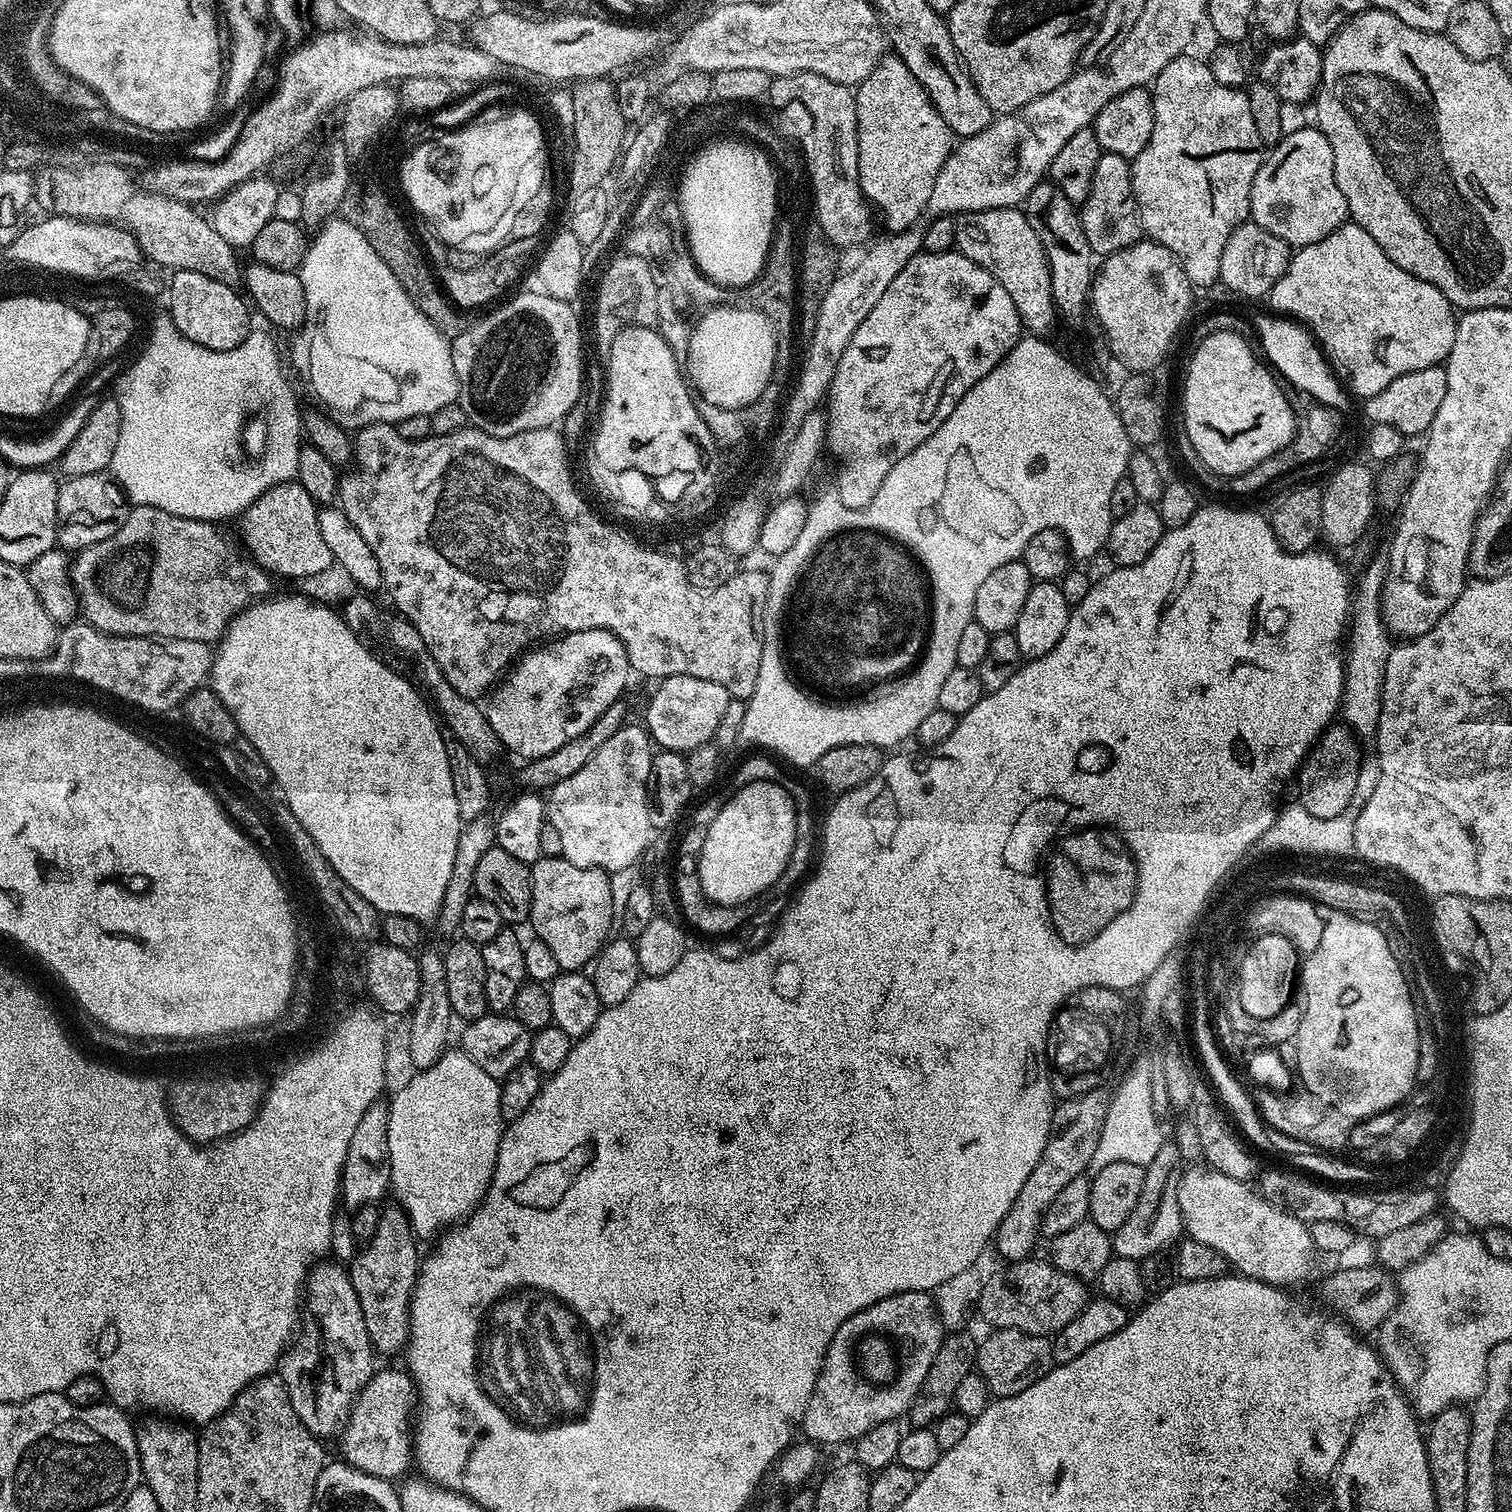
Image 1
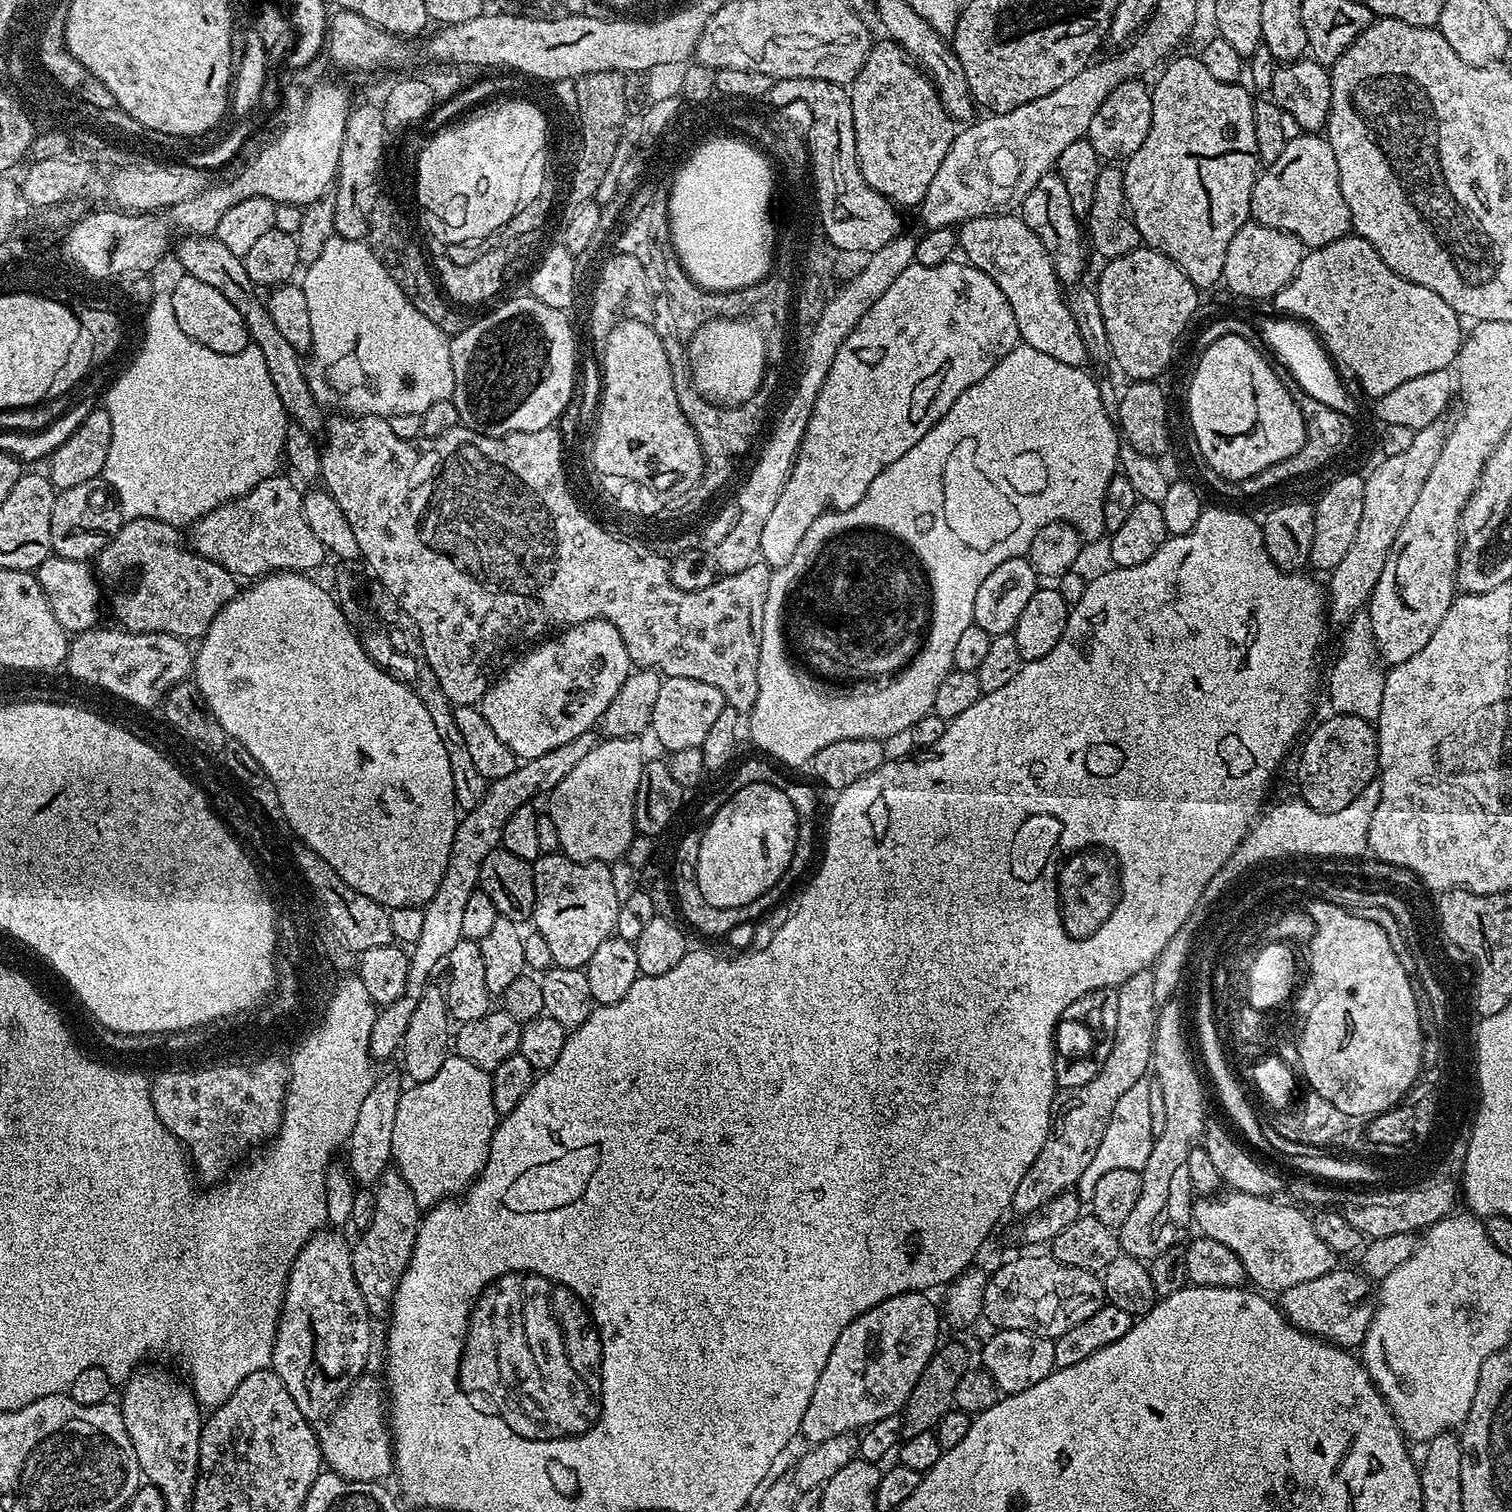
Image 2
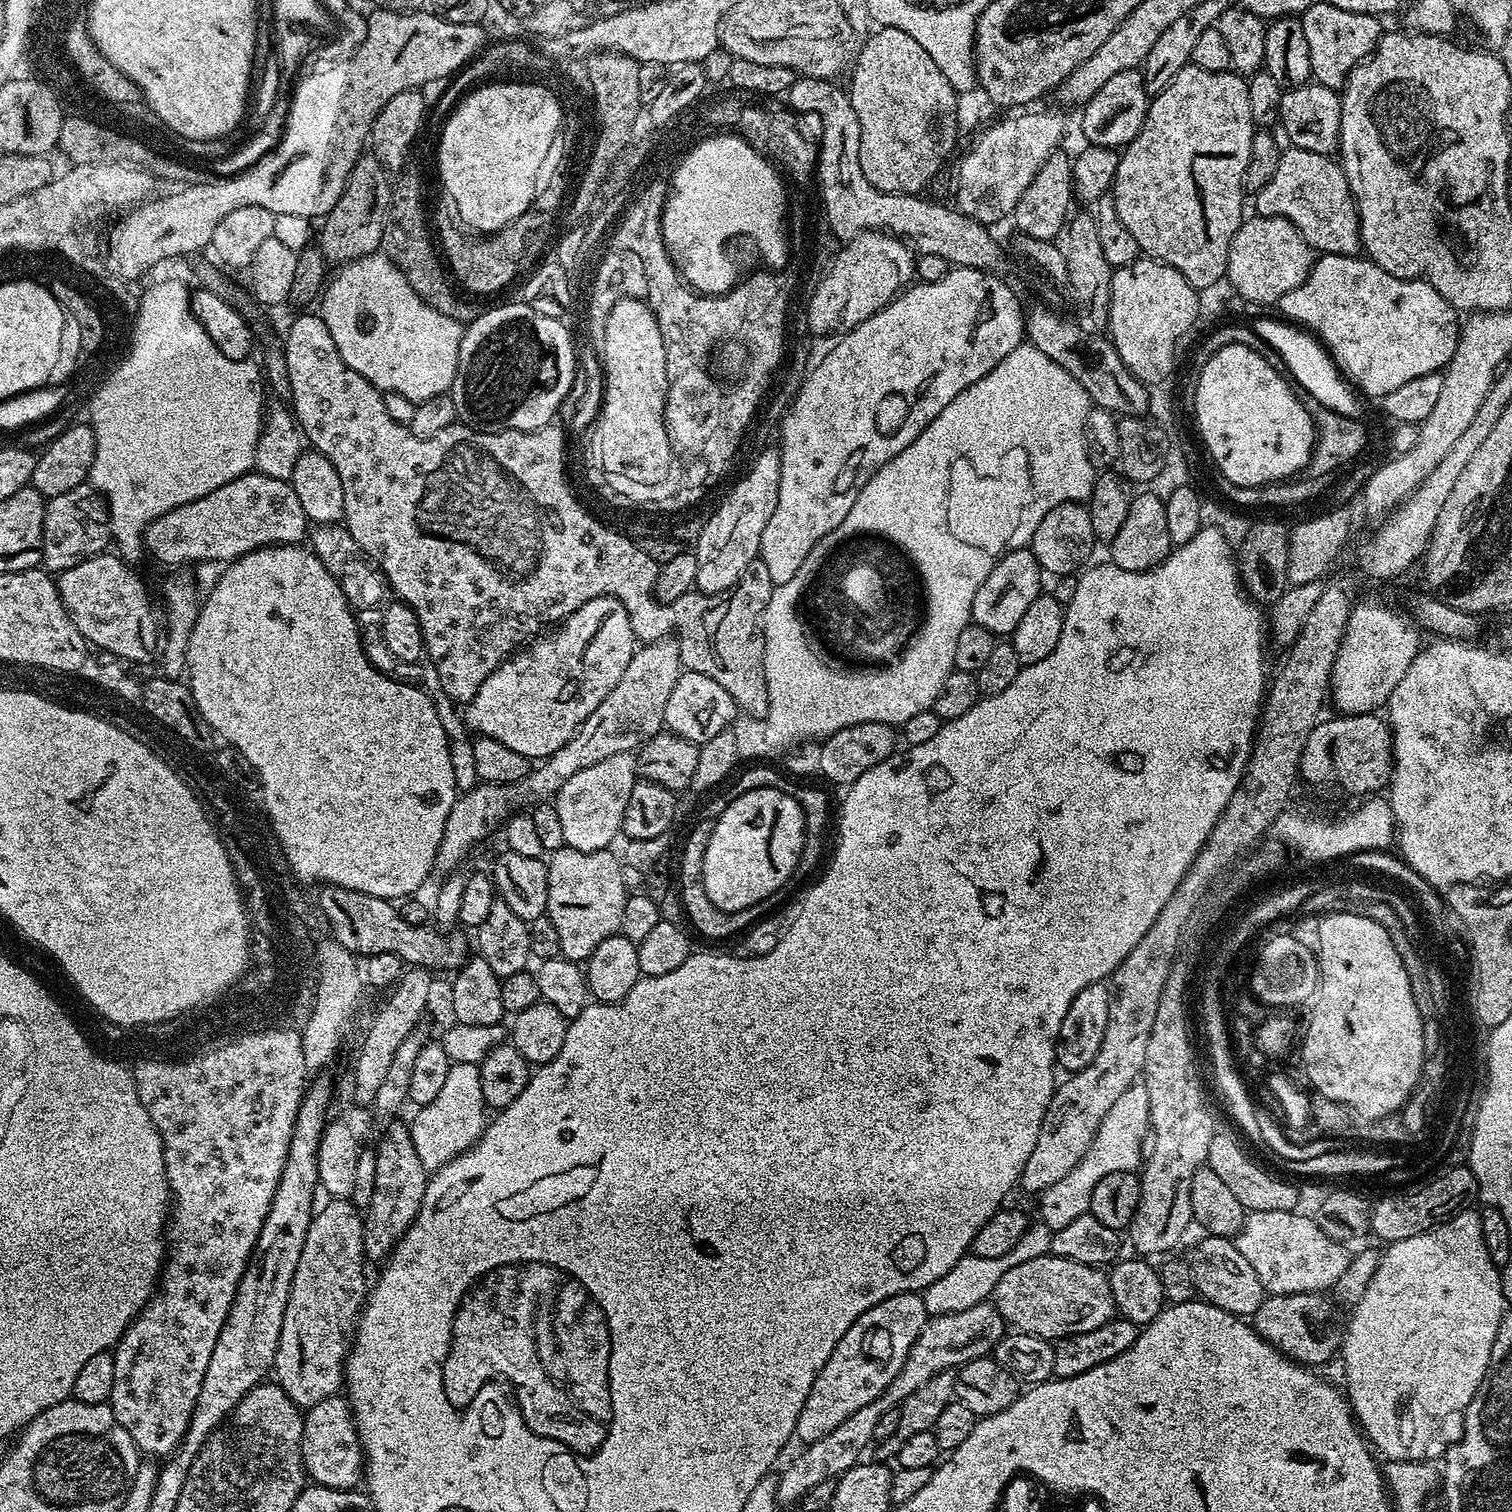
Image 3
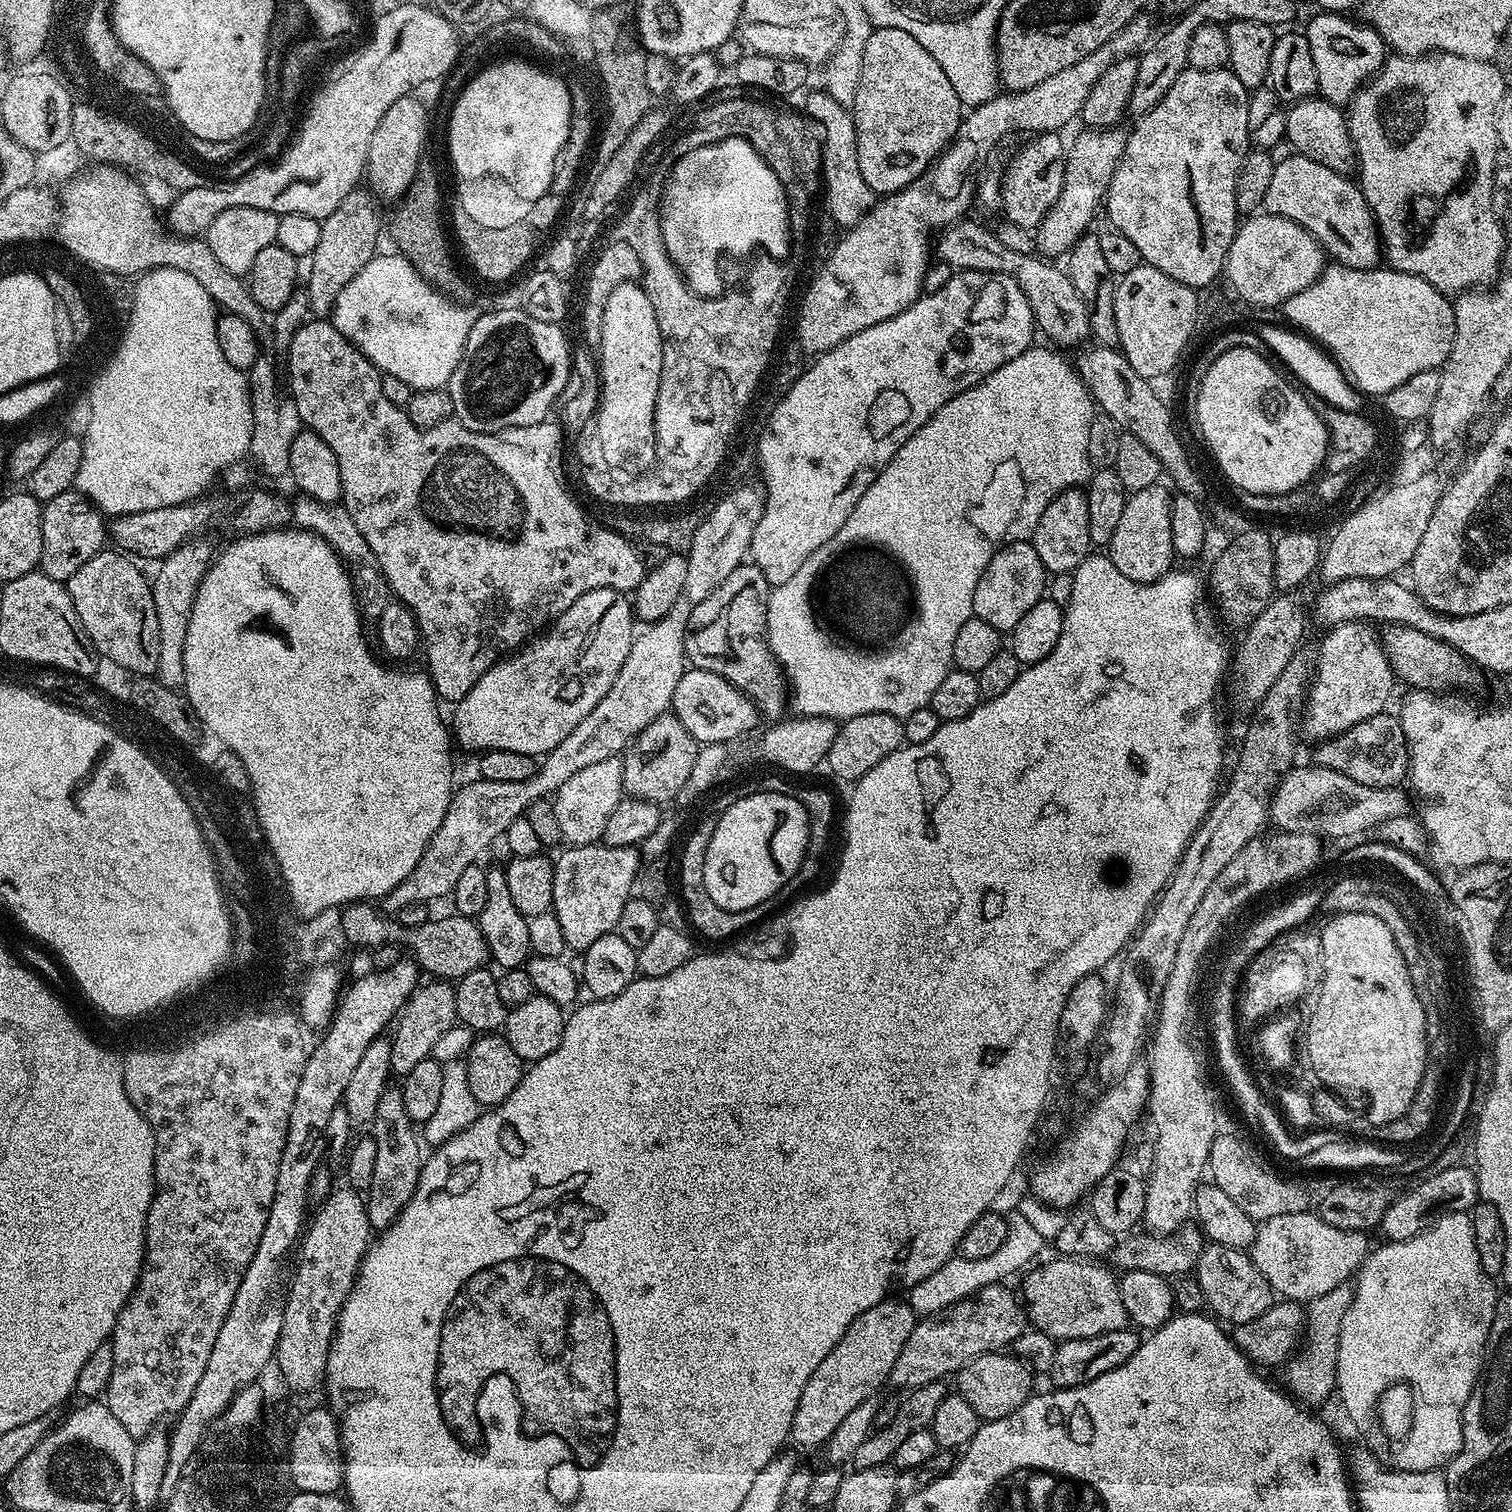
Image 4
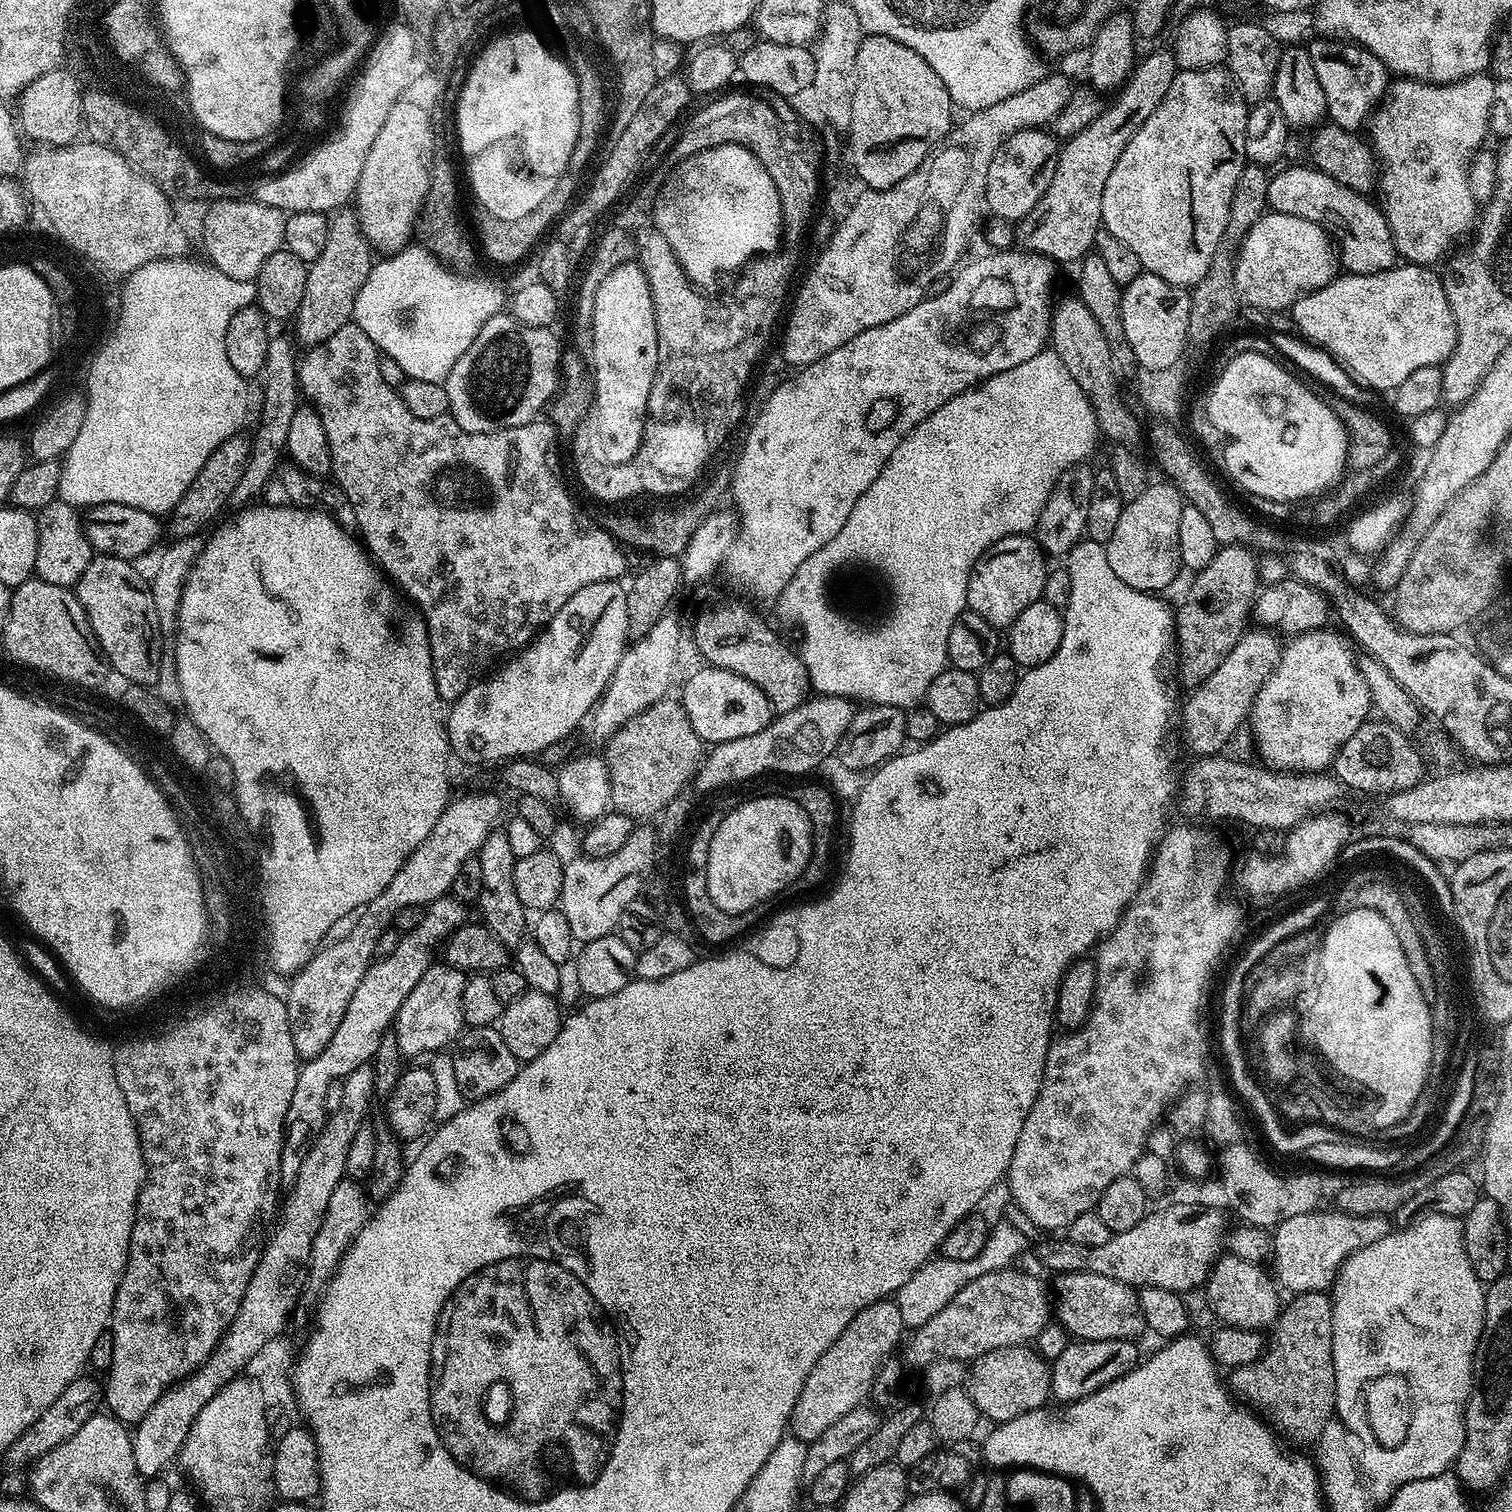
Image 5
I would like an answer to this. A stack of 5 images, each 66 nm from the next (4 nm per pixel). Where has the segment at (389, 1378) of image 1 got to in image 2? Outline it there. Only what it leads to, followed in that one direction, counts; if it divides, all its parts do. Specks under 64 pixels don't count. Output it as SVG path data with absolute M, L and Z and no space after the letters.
M371 1374L361 1376L344 1393L343 1398L336 1401L320 1426L320 1458L327 1471L354 1482L380 1482L385 1479L384 1475L393 1471L394 1457L390 1428L386 1423L386 1404L382 1399L381 1385L380 1388L376 1385L376 1380Z

